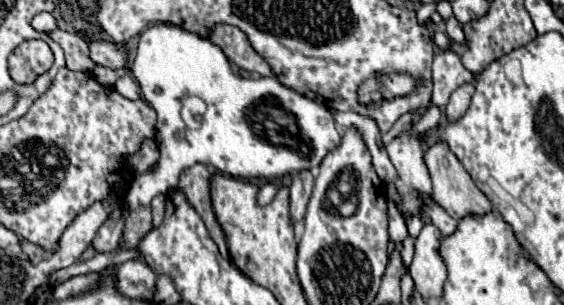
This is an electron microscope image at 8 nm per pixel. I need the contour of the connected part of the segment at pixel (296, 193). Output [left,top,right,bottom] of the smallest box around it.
[290,170,314,224]

